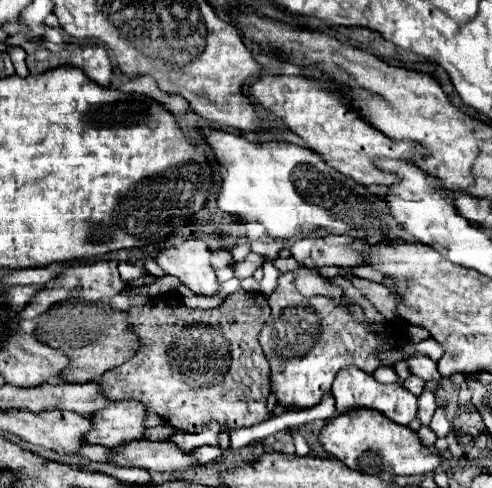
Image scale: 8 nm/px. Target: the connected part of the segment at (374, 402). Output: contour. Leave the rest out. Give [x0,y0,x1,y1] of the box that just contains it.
[331,366,417,426]

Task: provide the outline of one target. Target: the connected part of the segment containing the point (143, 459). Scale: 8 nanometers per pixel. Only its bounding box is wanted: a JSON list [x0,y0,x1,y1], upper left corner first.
[109,440,199,472]

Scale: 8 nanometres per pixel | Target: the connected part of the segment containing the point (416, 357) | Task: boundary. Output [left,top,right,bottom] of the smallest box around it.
[405,352,441,382]

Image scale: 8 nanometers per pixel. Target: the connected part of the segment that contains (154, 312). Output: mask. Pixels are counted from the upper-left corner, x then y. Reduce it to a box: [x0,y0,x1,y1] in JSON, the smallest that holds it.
[97,290,269,432]

